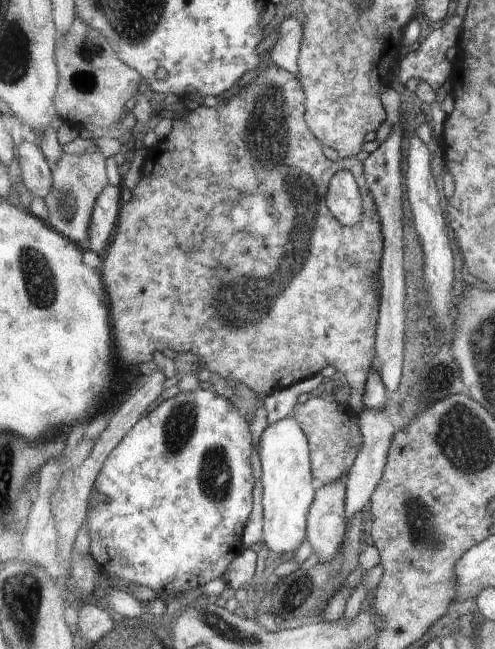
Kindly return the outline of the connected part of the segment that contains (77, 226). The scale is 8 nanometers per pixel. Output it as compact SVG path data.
M96 149L94 152L90 150L79 155L66 153L59 163L53 166L53 185L50 194L44 198L49 209L49 222L63 235L81 244L89 241L95 206L110 184L106 159L104 154Z

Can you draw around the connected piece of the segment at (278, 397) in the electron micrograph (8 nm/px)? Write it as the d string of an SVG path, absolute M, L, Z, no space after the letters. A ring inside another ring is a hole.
M316 374L316 378L304 378L304 382L300 382L300 386L286 387L268 395L263 406L267 411L267 427L293 415L296 404L309 393L321 389L323 379L322 374Z

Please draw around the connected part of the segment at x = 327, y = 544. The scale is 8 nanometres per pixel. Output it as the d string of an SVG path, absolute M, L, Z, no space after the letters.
M346 476L316 490L316 498L308 514L306 540L310 543L317 564L328 564L328 560L332 560L338 554L345 538L345 493Z

